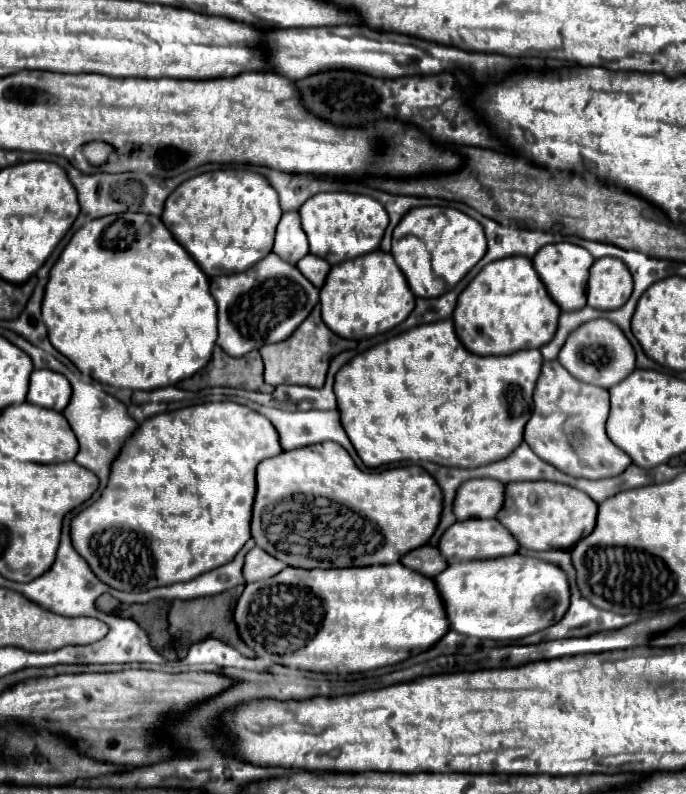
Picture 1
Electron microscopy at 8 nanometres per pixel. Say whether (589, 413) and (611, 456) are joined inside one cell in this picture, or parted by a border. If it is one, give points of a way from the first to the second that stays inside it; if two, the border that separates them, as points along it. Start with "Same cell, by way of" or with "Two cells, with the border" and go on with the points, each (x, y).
Same cell, by way of (598, 435)

